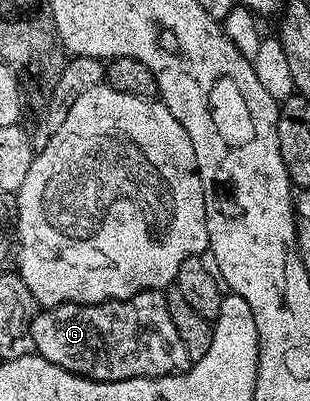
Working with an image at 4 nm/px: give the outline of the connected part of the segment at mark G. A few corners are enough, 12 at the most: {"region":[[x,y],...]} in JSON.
{"region":[[167,295],[59,304],[35,355],[98,382],[190,363]]}

